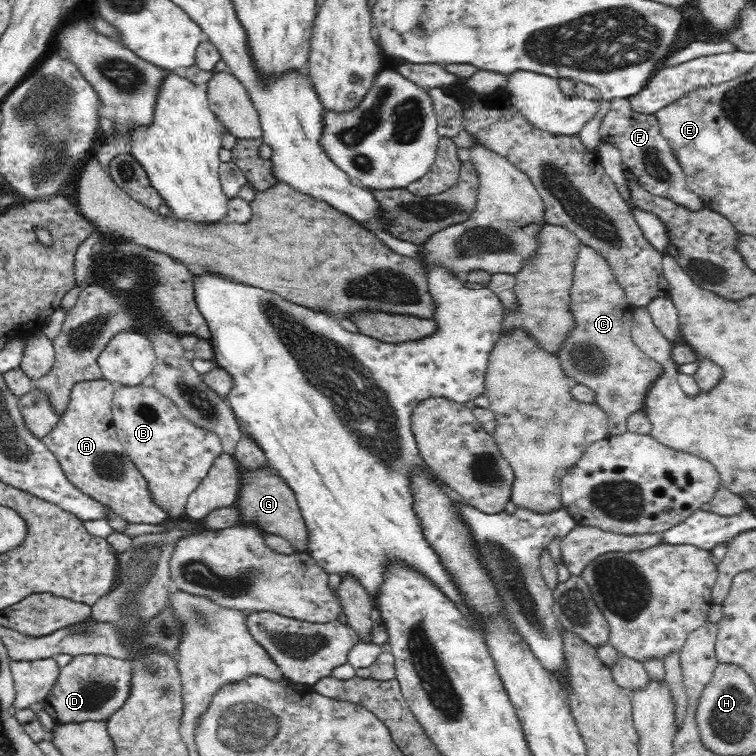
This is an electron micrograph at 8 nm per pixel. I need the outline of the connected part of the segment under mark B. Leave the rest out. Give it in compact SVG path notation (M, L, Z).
M144 385L117 386L112 406L113 423L119 441L136 468L148 481L148 489L150 489L153 502L163 510L168 511L168 516L171 516L172 519L183 517L188 497L198 488L198 484L206 478L214 460L222 454L223 443L215 435L215 432L198 428L187 418L184 418L175 404L166 396L162 396L155 387Z

